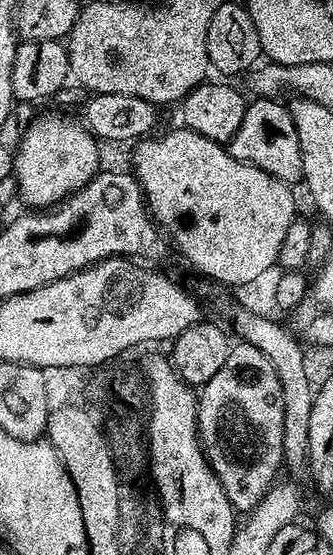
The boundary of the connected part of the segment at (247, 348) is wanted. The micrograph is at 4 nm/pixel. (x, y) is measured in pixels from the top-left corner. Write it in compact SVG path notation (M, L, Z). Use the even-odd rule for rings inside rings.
M241 342L234 345L230 349L227 360L223 360L223 368L219 368L219 372L215 372L215 376L211 376L211 380L200 387L199 397L197 399L197 434L201 438L201 444L205 451L205 456L209 460L209 467L215 472L215 476L219 480L219 484L223 486L223 492L227 496L227 500L233 505L234 511L249 512L259 505L263 500L265 493L269 487L273 485L278 477L277 469L280 471L283 466L283 420L285 419L285 394L281 391L281 381L275 372L275 368L271 364L271 360L267 360L267 356L263 352L259 352L259 348L255 348L251 344Z

